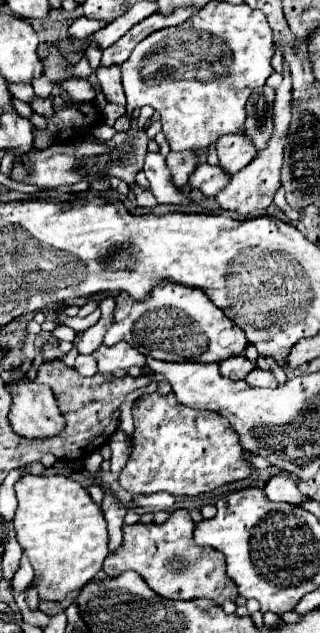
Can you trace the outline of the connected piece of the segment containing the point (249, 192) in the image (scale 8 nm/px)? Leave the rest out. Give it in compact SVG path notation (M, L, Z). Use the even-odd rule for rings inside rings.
M285 65L283 69L283 83L275 89L275 107L273 107L273 121L275 121L275 129L273 135L269 139L269 145L239 173L231 175L229 183L221 189L221 193L215 197L217 203L221 205L221 209L225 211L233 211L241 217L247 217L249 213L257 211L257 209L265 209L271 205L273 201L273 193L277 191L279 183L279 171L283 165L283 149L285 149L285 133L289 129L289 101L291 101L291 81L289 81L289 69Z

